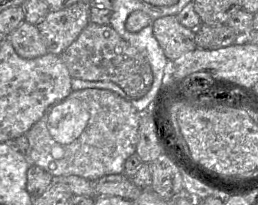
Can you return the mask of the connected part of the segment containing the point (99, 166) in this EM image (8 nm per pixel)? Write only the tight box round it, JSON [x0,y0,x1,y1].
[25,90,140,181]

